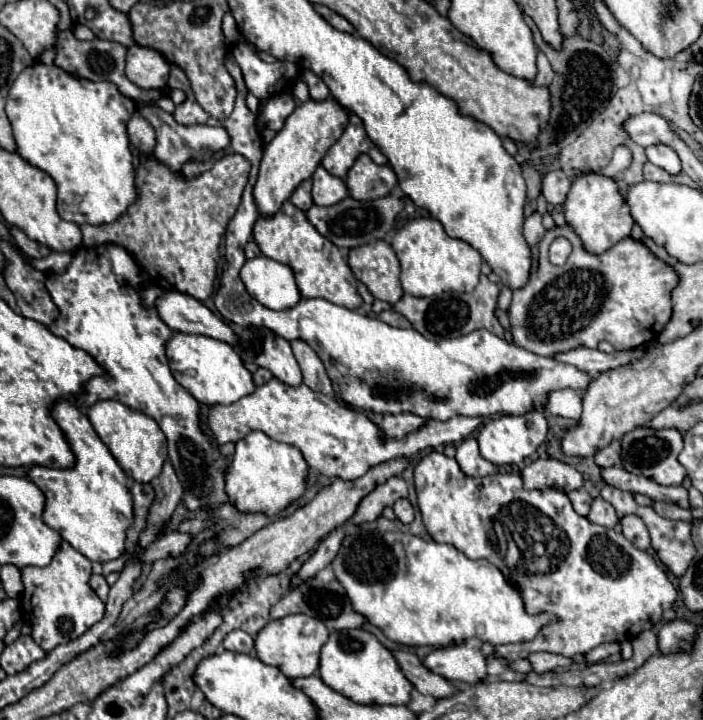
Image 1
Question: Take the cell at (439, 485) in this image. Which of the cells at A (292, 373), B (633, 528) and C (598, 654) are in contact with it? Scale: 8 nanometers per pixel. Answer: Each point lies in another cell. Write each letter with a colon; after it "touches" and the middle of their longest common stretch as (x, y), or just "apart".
A: apart
B: touches (632, 543)
C: touches (600, 644)

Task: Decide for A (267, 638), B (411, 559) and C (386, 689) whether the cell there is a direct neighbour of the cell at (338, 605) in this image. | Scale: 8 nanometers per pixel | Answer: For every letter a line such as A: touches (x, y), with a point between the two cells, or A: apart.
A: touches (306, 615)
B: touches (346, 593)
C: touches (345, 629)

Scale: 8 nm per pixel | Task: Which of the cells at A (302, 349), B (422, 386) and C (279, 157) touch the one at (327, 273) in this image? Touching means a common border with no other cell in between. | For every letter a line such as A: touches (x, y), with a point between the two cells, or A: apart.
A: apart
B: touches (329, 301)
C: touches (276, 212)

